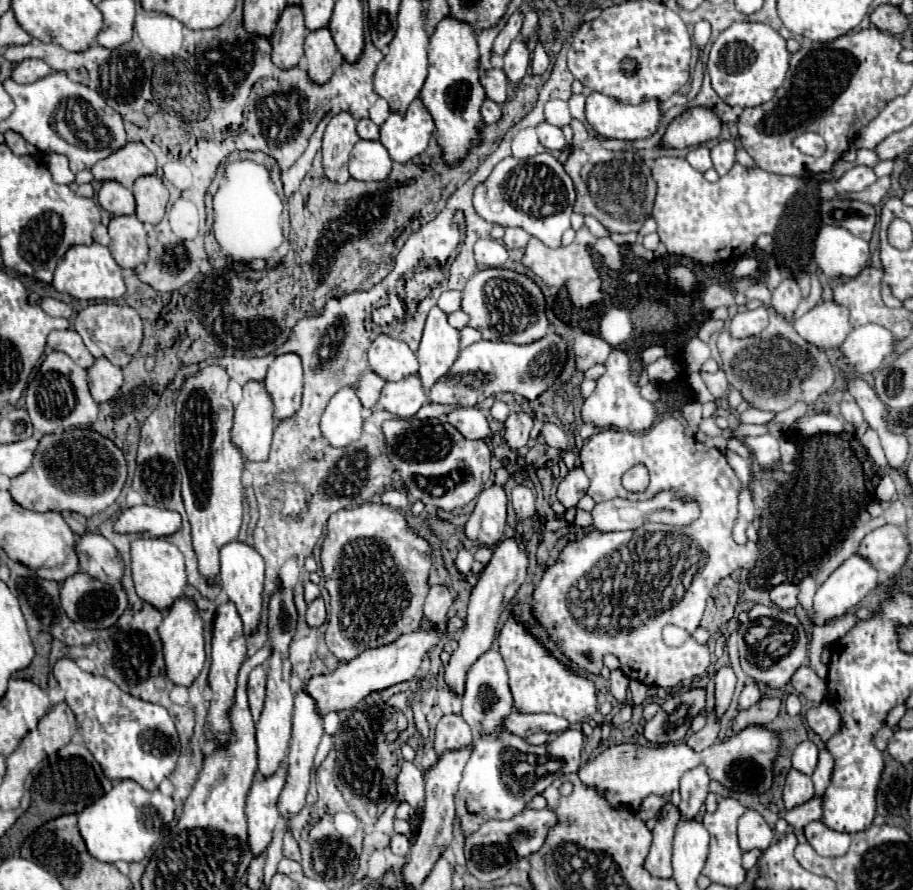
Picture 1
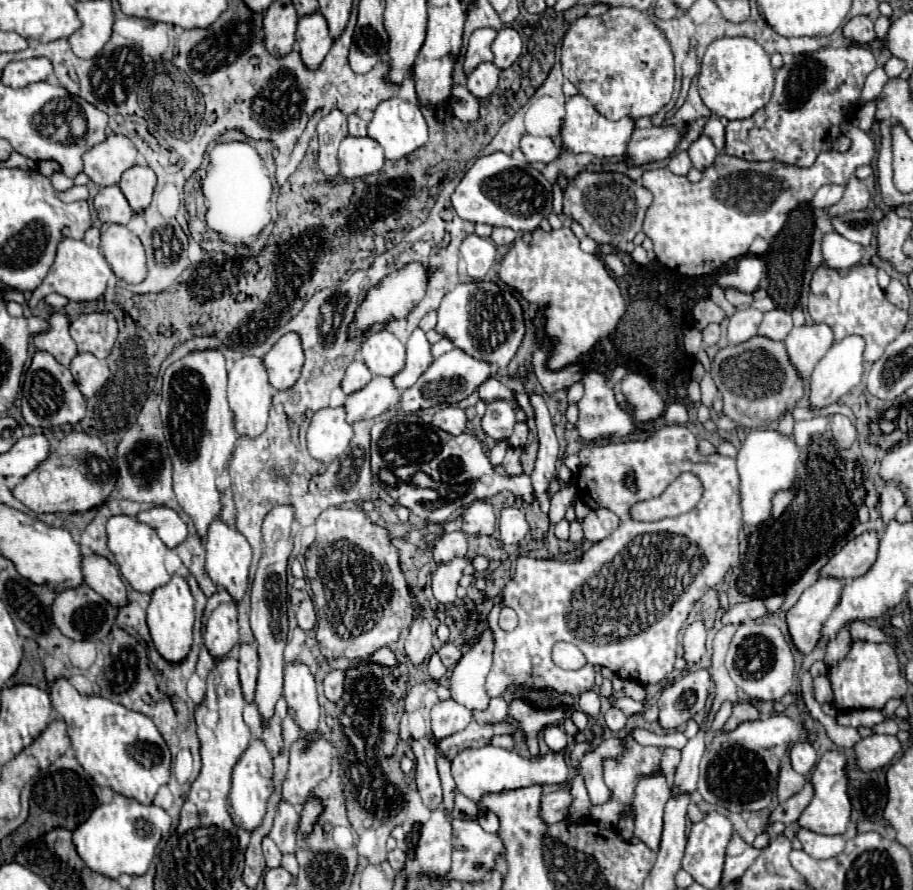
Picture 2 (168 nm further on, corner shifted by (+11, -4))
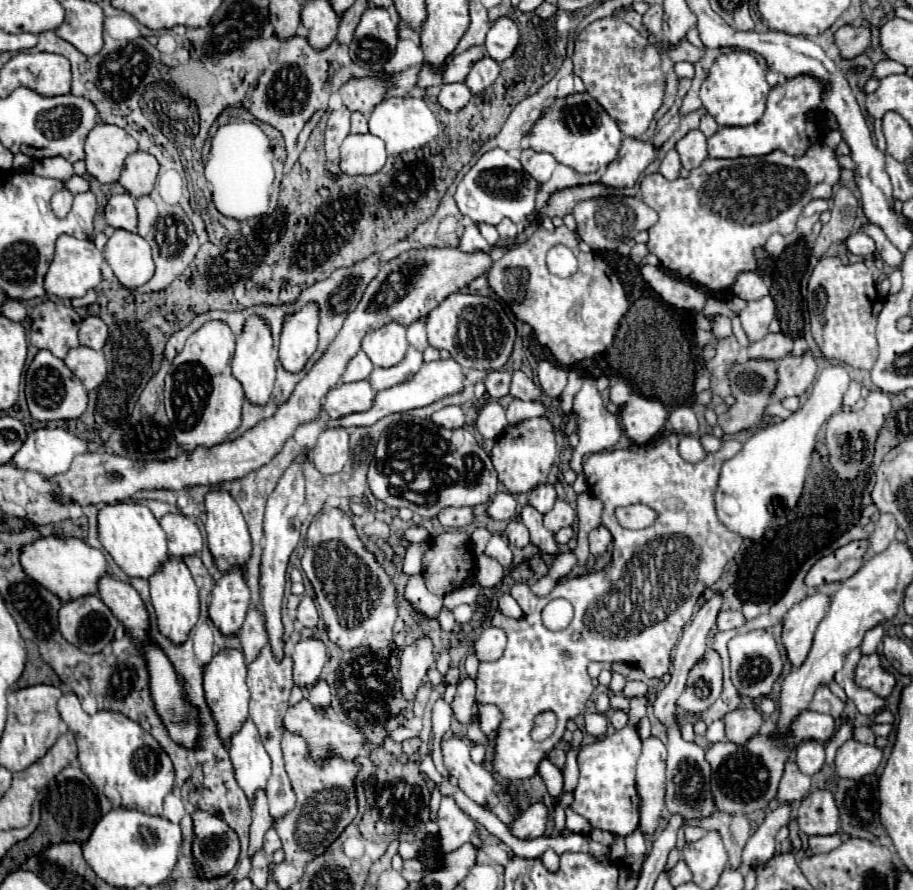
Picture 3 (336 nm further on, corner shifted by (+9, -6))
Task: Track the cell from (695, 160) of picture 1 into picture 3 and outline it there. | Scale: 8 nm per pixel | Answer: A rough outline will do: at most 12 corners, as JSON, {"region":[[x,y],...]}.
{"region":[[669,151],[661,161],[661,175],[677,179],[681,159],[677,151]]}

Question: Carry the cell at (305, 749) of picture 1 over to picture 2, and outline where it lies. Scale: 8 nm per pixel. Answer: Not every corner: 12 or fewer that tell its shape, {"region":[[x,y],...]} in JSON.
{"region":[[305,663],[285,665],[285,691],[303,733],[315,733],[319,703]]}

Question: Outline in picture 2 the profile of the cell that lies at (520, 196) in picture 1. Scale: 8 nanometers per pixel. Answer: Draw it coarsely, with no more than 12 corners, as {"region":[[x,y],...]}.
{"region":[[497,151],[451,195],[471,223],[533,231],[551,213],[537,167]]}

